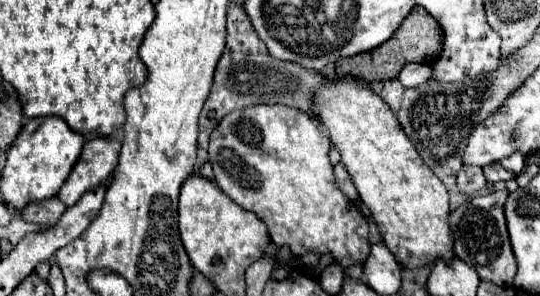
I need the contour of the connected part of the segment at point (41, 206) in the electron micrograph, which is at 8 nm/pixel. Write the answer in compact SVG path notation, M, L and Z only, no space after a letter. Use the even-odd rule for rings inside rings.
M43 199L43 201L33 201L29 205L25 205L19 213L25 221L29 223L39 223L45 227L51 227L53 223L57 223L59 215L65 211L67 207L57 199Z

